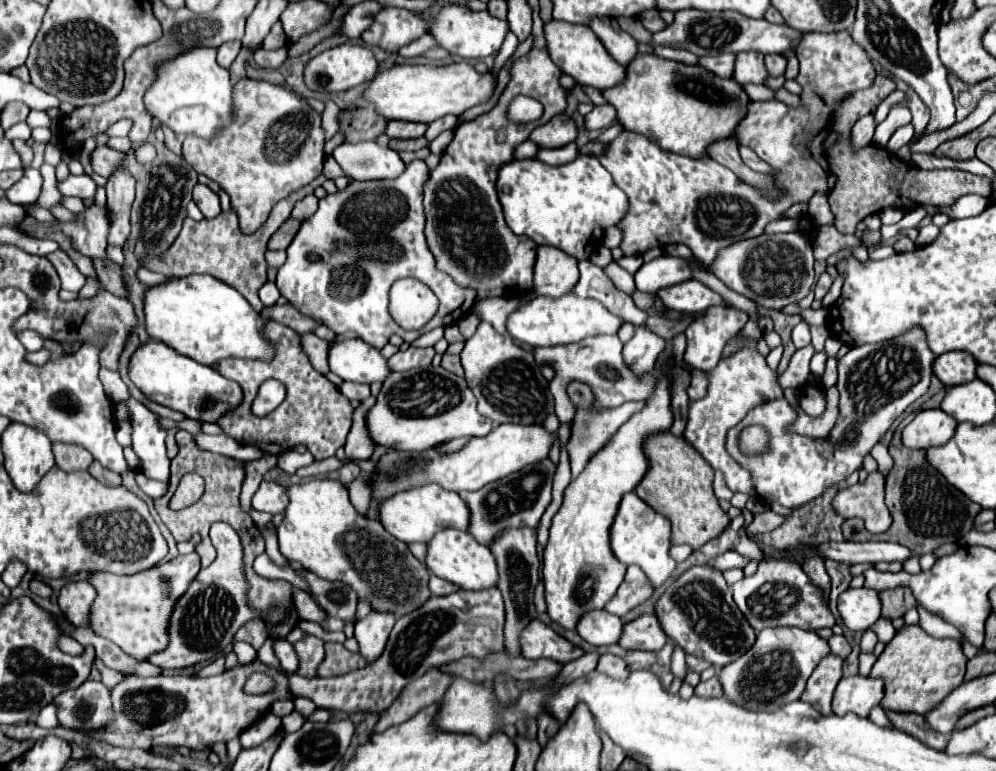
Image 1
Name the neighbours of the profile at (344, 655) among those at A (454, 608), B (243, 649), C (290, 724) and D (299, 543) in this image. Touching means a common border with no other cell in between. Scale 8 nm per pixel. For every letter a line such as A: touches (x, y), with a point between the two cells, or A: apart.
A: touches (344, 673)
B: apart
C: apart
D: apart

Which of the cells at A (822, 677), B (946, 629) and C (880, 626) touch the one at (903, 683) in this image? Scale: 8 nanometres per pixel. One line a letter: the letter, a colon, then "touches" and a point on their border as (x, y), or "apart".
A: apart
B: touches (938, 638)
C: touches (891, 638)

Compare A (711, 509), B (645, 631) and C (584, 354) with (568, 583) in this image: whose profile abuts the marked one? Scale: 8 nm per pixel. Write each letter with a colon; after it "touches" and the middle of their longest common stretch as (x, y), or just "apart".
A: touches (647, 456)
B: apart
C: touches (653, 388)

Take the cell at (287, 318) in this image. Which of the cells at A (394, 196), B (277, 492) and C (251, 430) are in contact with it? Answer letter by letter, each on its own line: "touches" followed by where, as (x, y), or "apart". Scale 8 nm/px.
A: touches (304, 313)
B: apart
C: touches (284, 325)

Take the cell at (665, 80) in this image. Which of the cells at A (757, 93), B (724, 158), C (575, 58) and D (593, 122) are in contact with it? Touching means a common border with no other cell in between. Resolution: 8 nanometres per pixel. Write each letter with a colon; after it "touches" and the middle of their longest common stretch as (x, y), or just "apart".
A: touches (745, 92)
B: touches (716, 141)
C: touches (617, 84)
D: touches (614, 108)

